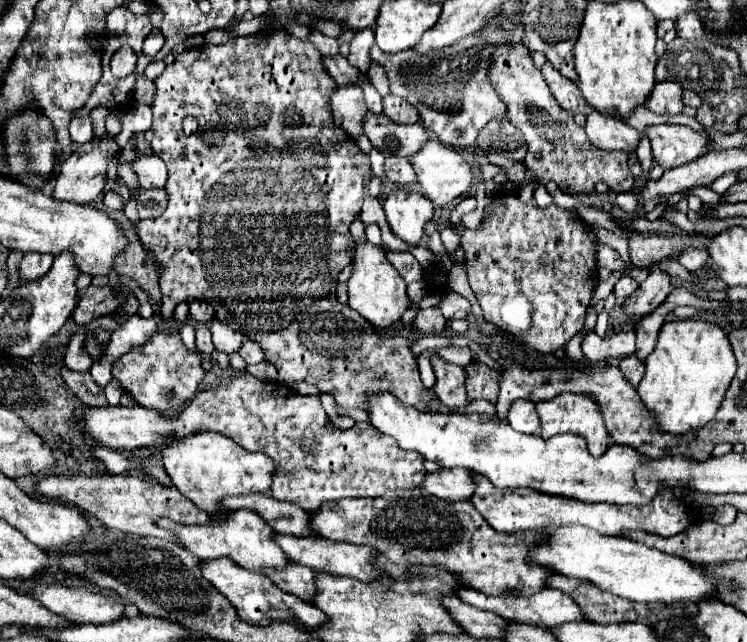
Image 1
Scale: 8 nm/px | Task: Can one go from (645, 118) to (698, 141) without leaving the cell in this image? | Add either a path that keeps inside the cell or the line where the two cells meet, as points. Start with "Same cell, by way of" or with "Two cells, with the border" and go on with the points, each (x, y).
Two cells, with the border (647, 132), (648, 128), (655, 125), (663, 125), (664, 123), (689, 125), (690, 127), (697, 129), (698, 131), (703, 130)

